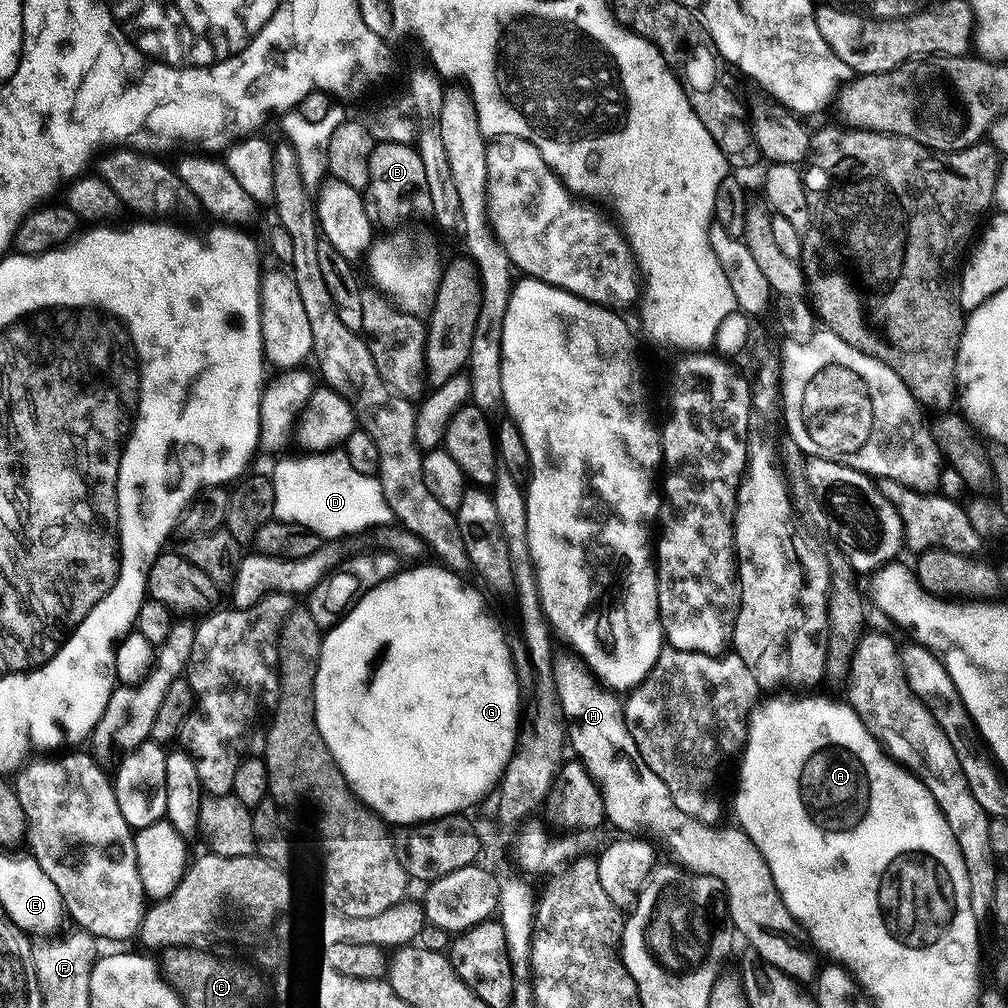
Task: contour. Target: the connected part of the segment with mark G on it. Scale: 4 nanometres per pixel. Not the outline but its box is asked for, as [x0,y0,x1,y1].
[314,563,522,826]

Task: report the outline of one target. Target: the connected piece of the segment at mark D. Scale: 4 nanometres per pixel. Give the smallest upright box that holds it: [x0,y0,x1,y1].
[270,450,394,542]

